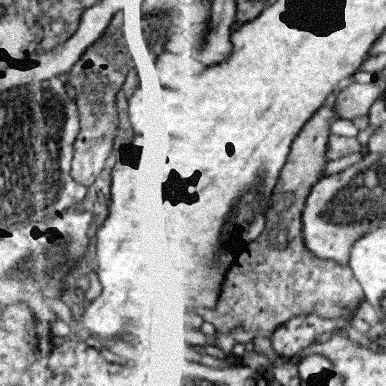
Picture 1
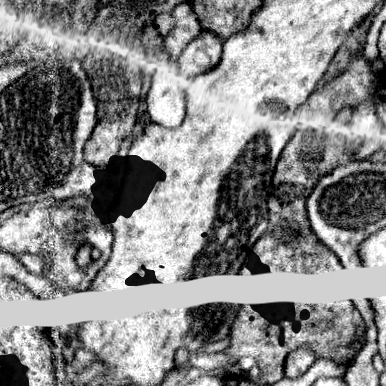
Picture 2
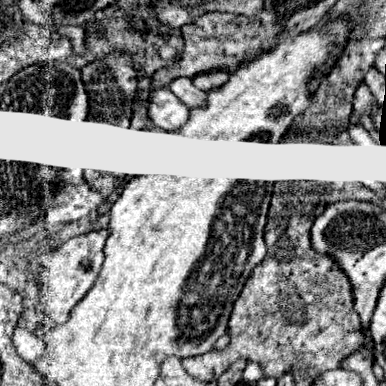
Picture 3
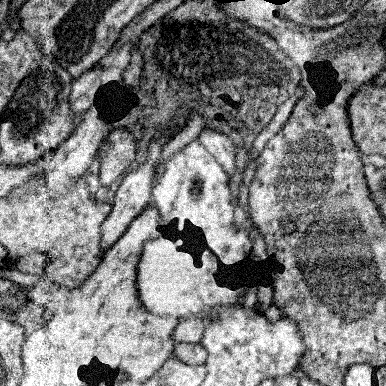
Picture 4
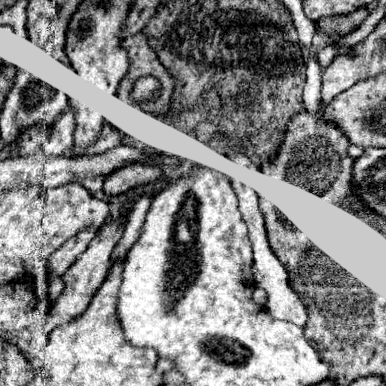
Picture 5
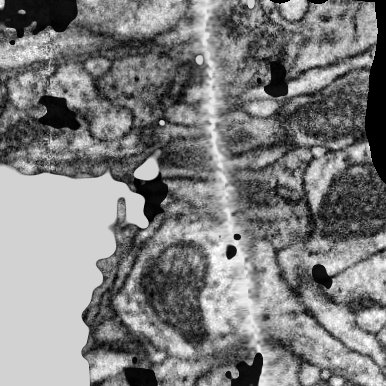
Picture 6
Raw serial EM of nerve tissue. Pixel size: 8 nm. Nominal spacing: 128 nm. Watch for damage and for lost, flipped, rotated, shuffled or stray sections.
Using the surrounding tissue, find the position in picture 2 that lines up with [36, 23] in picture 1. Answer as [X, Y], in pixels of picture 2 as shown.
[42, 2]

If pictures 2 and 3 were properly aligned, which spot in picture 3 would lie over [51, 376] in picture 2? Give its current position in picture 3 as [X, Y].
[41, 385]

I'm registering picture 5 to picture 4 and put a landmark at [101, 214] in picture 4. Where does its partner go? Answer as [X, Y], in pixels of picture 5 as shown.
[95, 226]

